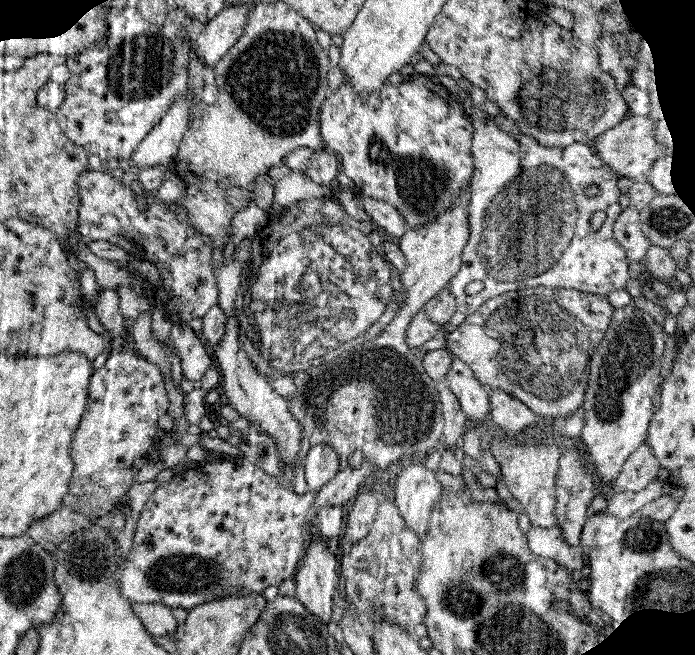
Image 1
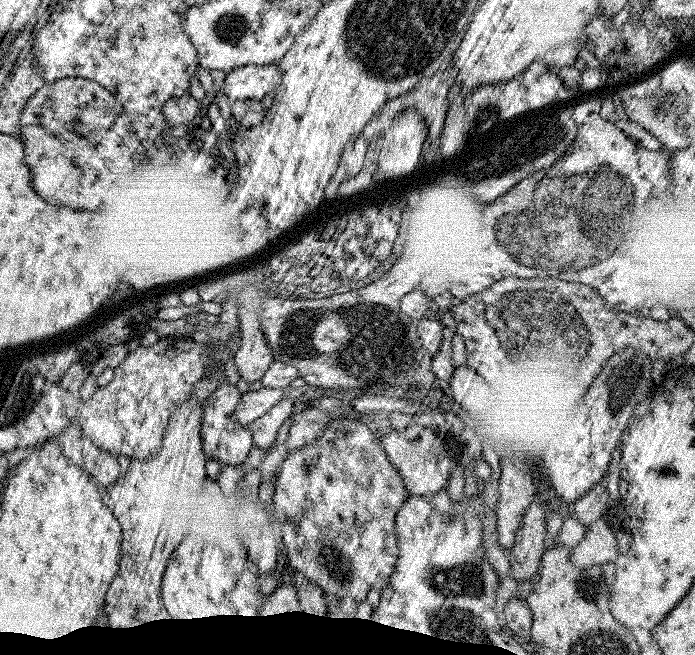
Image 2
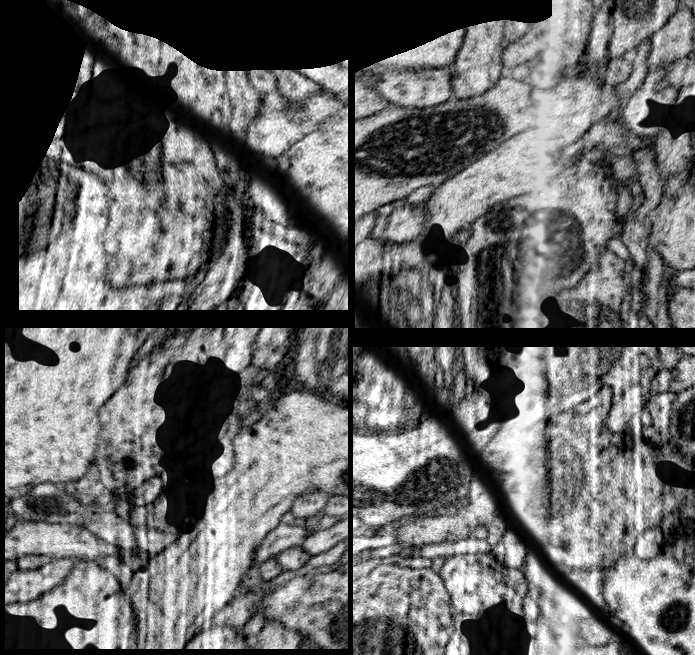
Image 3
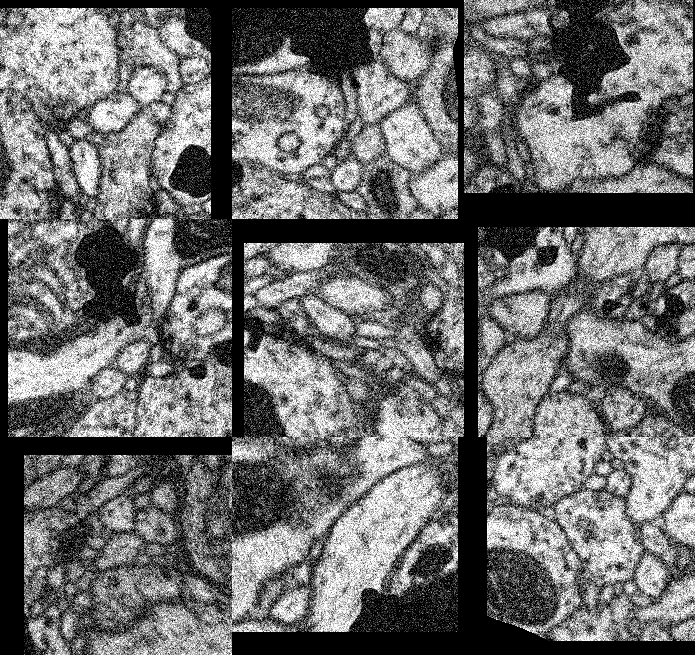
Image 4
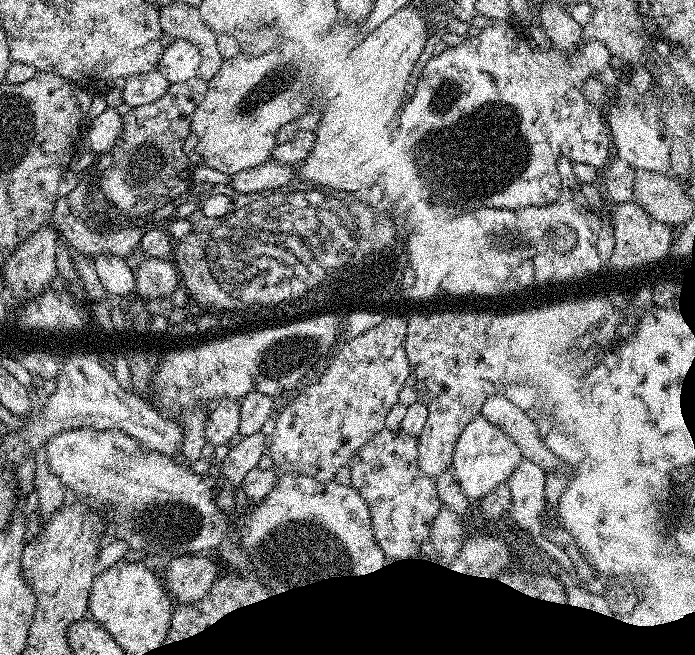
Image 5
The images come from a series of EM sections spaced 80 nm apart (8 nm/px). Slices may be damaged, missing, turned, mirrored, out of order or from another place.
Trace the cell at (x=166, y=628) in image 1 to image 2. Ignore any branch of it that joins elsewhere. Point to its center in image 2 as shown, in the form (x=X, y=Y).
(x=105, y=470)

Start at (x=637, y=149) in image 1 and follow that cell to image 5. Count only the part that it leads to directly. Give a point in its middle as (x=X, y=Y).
(x=636, y=243)

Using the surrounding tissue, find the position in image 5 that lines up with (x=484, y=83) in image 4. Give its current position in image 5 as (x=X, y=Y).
(x=530, y=465)

